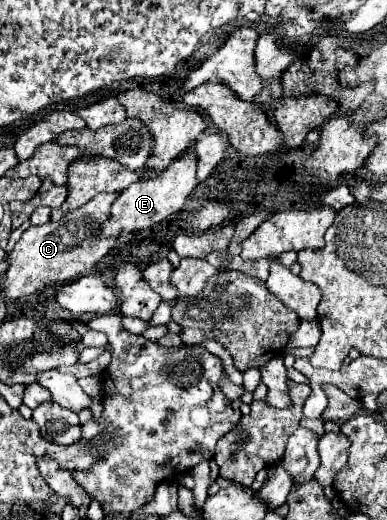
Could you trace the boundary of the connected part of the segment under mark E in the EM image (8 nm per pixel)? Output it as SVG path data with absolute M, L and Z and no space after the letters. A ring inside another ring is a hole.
M190 147L180 157L172 159L172 163L164 171L160 171L154 179L150 177L150 179L134 181L132 187L124 189L122 195L112 203L112 215L102 227L102 237L118 237L118 235L126 235L130 231L140 231L140 229L152 227L152 225L172 217L174 213L178 213L198 183L196 161L198 161L198 157Z

